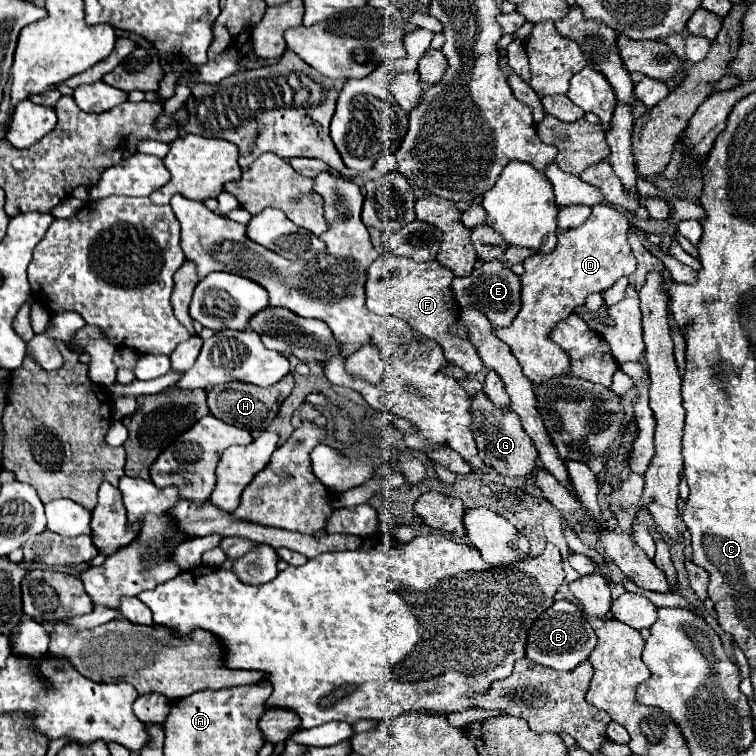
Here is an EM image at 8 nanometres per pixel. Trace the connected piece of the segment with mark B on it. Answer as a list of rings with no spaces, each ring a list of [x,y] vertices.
[[[554,601],[552,607],[540,613],[540,619],[530,629],[528,643],[526,643],[526,657],[538,665],[556,669],[556,671],[570,671],[578,663],[586,661],[596,645],[596,633],[590,627],[588,619],[582,611],[570,601]]]

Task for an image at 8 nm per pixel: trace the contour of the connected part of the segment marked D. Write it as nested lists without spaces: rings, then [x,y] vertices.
[[[600,203],[600,205],[592,207],[590,217],[580,227],[568,229],[566,233],[558,235],[558,245],[552,253],[536,253],[524,261],[526,273],[520,277],[522,279],[522,309],[510,327],[504,327],[504,329],[494,327],[494,335],[510,347],[510,351],[514,353],[518,363],[522,365],[524,375],[534,385],[540,385],[552,377],[558,377],[558,375],[562,375],[562,377],[568,375],[568,355],[564,355],[564,351],[560,351],[560,347],[556,347],[556,343],[552,343],[552,339],[548,339],[548,335],[552,333],[552,327],[558,325],[560,315],[570,315],[578,305],[584,305],[588,295],[604,293],[622,275],[634,273],[636,259],[634,259],[630,245],[626,241],[626,231],[628,231],[626,215],[606,203]]]

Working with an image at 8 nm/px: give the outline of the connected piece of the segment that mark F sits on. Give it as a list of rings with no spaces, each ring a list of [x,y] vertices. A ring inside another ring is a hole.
[[[382,253],[368,267],[366,307],[376,315],[392,315],[406,321],[414,331],[418,331],[426,339],[436,341],[442,347],[444,357],[452,365],[464,369],[466,373],[478,373],[484,369],[484,363],[478,357],[474,345],[450,331],[456,325],[456,319],[460,313],[460,307],[450,289],[452,279],[454,279],[454,273],[448,271],[438,261],[418,263],[412,259],[400,259],[396,255]]]

